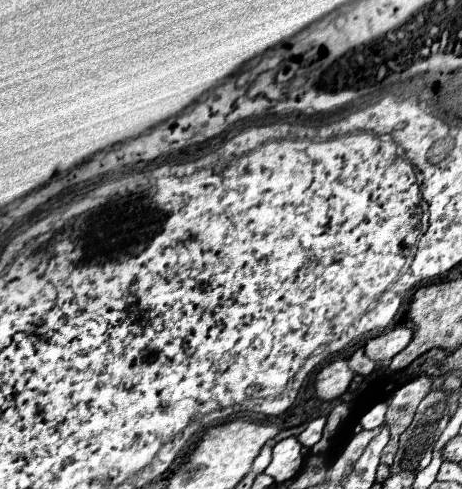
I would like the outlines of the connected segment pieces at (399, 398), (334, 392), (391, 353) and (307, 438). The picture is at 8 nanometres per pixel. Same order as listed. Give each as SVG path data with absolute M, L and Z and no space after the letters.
M425 375L405 383L399 391L395 391L395 395L391 397L387 415L385 415L385 425L389 427L391 437L389 437L387 447L381 451L381 463L385 463L385 465L393 463L393 457L395 457L397 445L399 445L399 437L401 437L403 429L407 429L409 423L413 421L417 405L429 391L431 391L431 379Z
M337 359L337 361L325 365L315 377L317 399L333 401L333 399L341 397L347 391L353 375L355 373L347 367L345 359Z
M395 327L387 333L381 333L373 339L369 339L365 345L365 355L377 363L387 361L387 359L395 357L401 349L405 349L409 345L411 337L413 337L413 331L409 327Z
M317 417L315 421L311 421L311 423L307 425L307 429L297 437L297 441L299 441L303 447L311 449L311 447L321 439L323 427L325 427L325 417Z

